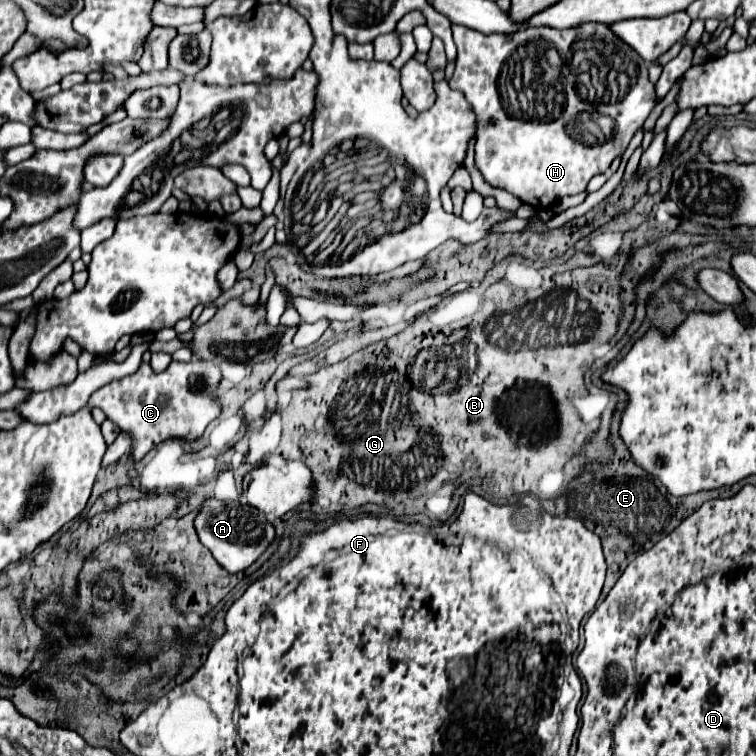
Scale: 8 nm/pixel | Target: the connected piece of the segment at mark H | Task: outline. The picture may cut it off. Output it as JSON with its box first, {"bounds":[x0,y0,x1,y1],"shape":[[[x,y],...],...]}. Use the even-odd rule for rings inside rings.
{"bounds":[448,23,660,209],"shape":[[[582,23],[582,25],[570,27],[570,29],[528,27],[526,31],[518,33],[520,41],[526,39],[526,43],[528,43],[524,47],[524,53],[518,55],[522,61],[512,61],[512,35],[504,35],[504,33],[484,35],[480,31],[474,31],[474,29],[462,27],[462,25],[452,25],[452,33],[454,33],[454,43],[458,47],[458,59],[456,59],[454,75],[452,75],[448,85],[452,89],[464,93],[466,101],[472,105],[472,109],[476,113],[476,165],[478,165],[478,169],[482,171],[484,179],[490,185],[506,189],[508,193],[518,197],[522,203],[532,205],[534,209],[552,209],[562,197],[578,195],[578,193],[586,191],[588,181],[594,175],[606,173],[608,167],[612,165],[612,161],[616,157],[624,155],[624,151],[630,145],[630,139],[634,137],[634,133],[638,129],[642,129],[642,125],[650,117],[652,109],[660,103],[656,99],[654,83],[650,83],[650,79],[648,79],[648,69],[646,69],[644,59],[638,57],[620,37],[616,37],[608,23]],[[542,43],[548,43],[550,47],[554,45],[554,49],[560,53],[560,59],[562,59],[562,55],[576,55],[576,53],[582,53],[582,51],[592,55],[592,57],[588,57],[590,61],[594,61],[594,57],[598,57],[600,61],[594,63],[598,83],[596,85],[592,85],[592,81],[580,83],[580,77],[584,75],[584,71],[578,71],[578,67],[572,65],[574,61],[566,61],[564,63],[566,77],[562,79],[562,85],[560,85],[560,99],[552,99],[550,89],[558,89],[558,85],[552,87],[552,83],[554,83],[554,79],[560,77],[560,69],[556,73],[550,73],[550,75],[544,73],[544,67],[538,69],[538,45],[542,45]],[[536,87],[540,87],[540,91],[542,91],[542,87],[546,87],[546,93],[548,93],[550,99],[534,97],[534,101],[526,101],[530,109],[524,109],[520,97],[524,95],[524,97],[532,99]],[[538,103],[544,109],[540,109],[540,111],[532,109]],[[594,115],[598,115],[598,117],[604,115],[604,117],[612,119],[612,123],[614,123],[612,135],[606,137],[604,141],[600,141],[594,131],[590,131],[590,137],[594,137],[594,139],[586,141],[586,131],[582,127],[586,125],[586,121],[592,125]]]}

